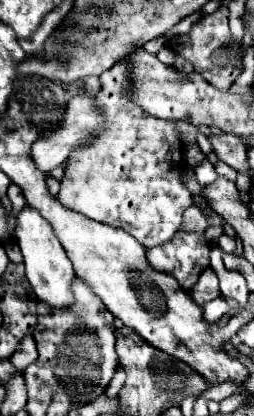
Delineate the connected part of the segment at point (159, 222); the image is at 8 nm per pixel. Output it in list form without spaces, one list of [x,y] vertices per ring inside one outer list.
[[[130,56],[118,60],[104,72],[100,82],[102,88],[96,98],[106,116],[104,134],[108,134],[108,138],[104,138],[104,142],[110,140],[116,144],[102,144],[100,134],[90,146],[70,154],[66,176],[60,184],[60,202],[92,220],[124,228],[146,248],[160,246],[172,240],[182,224],[184,210],[194,206],[194,194],[180,176],[184,170],[180,132],[176,122],[148,114],[130,98],[128,90],[134,84]]]

